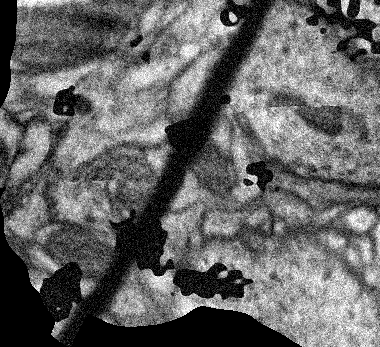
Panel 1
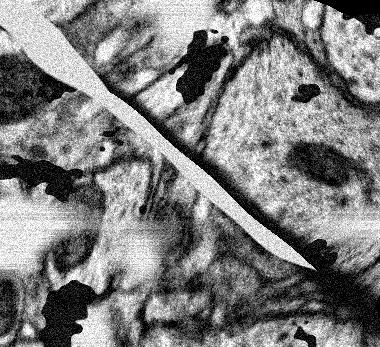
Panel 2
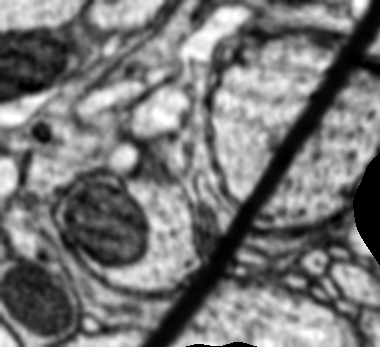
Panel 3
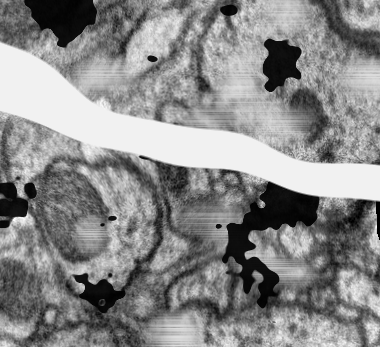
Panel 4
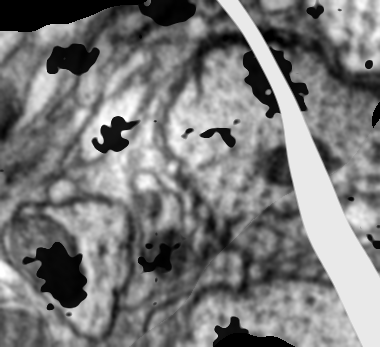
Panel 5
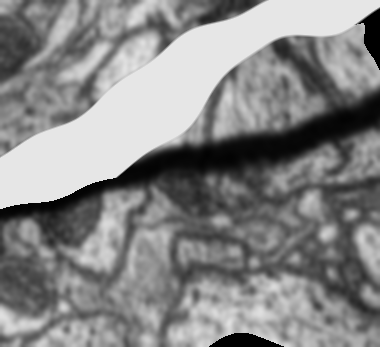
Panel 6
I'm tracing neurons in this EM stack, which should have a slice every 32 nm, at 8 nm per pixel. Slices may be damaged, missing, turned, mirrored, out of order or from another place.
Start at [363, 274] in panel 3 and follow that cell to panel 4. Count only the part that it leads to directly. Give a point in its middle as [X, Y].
[356, 288]

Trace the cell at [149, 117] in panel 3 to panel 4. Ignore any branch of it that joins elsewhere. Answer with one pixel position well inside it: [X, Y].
[154, 39]

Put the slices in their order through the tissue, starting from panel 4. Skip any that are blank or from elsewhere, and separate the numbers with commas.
4, 5, 6, 2, 1, 3

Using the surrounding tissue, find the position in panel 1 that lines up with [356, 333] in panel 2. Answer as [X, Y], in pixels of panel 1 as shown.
[378, 306]

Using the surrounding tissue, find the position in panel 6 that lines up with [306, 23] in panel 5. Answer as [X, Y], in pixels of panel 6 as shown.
[309, 46]

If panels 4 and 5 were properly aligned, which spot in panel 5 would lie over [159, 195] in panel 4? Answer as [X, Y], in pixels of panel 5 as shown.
[132, 219]

